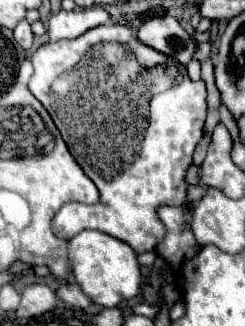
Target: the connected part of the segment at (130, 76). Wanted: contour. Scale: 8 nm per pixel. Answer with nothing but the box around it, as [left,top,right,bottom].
[28,23,206,253]

